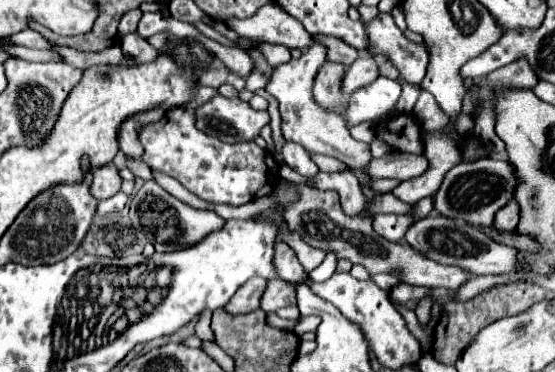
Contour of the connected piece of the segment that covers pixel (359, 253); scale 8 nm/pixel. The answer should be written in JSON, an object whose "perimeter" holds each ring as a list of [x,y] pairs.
{"perimeter":[[[296,184],[296,186],[300,190],[300,200],[286,210],[284,220],[288,228],[300,234],[300,238],[304,238],[304,242],[308,242],[312,248],[334,252],[338,260],[346,258],[352,264],[362,264],[368,270],[370,278],[380,272],[396,274],[400,282],[406,282],[412,286],[432,286],[438,290],[440,288],[456,290],[464,284],[464,280],[468,280],[468,274],[464,274],[464,270],[460,270],[458,266],[444,266],[438,262],[430,262],[428,258],[424,258],[422,254],[418,254],[406,244],[388,242],[380,238],[372,228],[372,218],[346,216],[340,208],[338,194],[334,190],[322,192],[310,186],[302,186],[302,184]]]}

